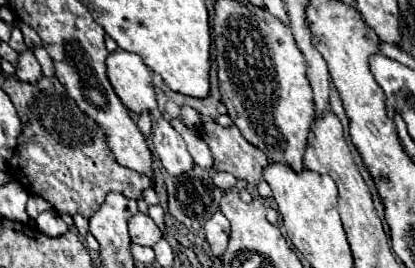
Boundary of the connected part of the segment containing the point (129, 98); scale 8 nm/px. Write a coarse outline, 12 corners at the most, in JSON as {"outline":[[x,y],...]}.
{"outline":[[117,49],[105,65],[129,111],[157,107],[151,71],[137,53]]}

